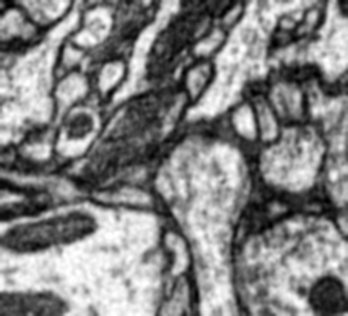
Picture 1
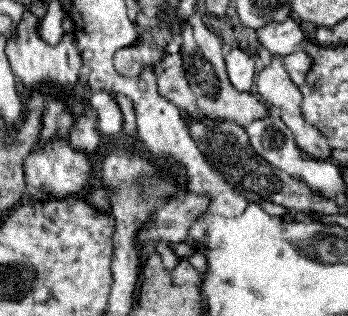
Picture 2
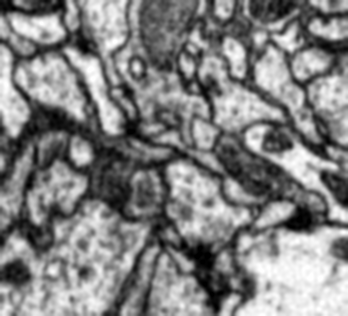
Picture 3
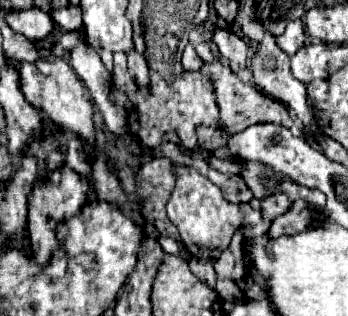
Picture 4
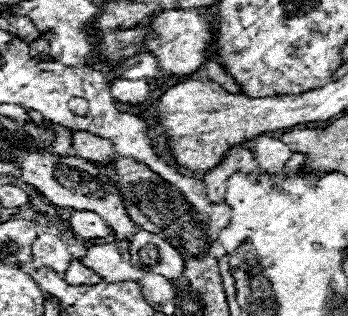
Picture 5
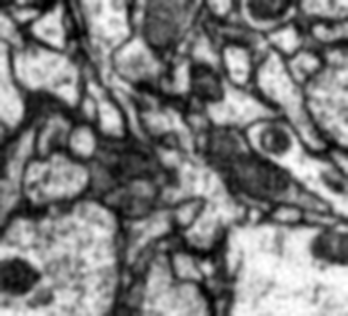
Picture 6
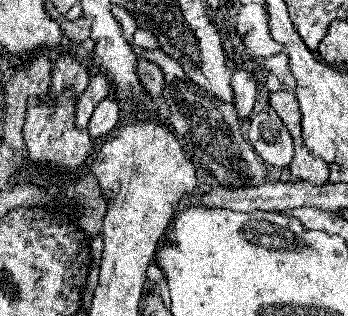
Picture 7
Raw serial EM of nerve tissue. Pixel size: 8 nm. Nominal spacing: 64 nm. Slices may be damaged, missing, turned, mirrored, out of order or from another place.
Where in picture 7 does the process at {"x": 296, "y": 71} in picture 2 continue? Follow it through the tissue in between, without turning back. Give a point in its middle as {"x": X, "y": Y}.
{"x": 279, "y": 64}

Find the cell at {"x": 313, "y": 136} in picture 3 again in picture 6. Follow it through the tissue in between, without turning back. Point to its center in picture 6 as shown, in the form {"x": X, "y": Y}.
{"x": 273, "y": 80}

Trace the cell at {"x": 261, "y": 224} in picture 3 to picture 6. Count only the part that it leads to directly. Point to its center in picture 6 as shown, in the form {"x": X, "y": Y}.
{"x": 282, "y": 214}

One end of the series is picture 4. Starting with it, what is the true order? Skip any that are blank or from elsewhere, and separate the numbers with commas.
4, 3, 6, 2, 5, 1, 7

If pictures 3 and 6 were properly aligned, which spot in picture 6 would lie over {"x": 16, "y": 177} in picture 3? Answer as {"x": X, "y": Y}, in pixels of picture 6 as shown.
{"x": 16, "y": 177}

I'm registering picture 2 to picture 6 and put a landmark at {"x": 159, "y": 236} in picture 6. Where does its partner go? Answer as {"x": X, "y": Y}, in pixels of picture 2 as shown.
{"x": 159, "y": 236}

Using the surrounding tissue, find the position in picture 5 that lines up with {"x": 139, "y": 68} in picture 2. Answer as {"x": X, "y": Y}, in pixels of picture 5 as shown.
{"x": 83, "y": 122}

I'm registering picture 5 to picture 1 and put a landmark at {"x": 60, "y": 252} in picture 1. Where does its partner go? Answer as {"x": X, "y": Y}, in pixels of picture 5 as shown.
{"x": 275, "y": 264}

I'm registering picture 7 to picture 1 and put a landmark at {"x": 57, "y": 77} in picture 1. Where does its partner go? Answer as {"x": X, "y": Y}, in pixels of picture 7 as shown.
{"x": 296, "y": 87}

